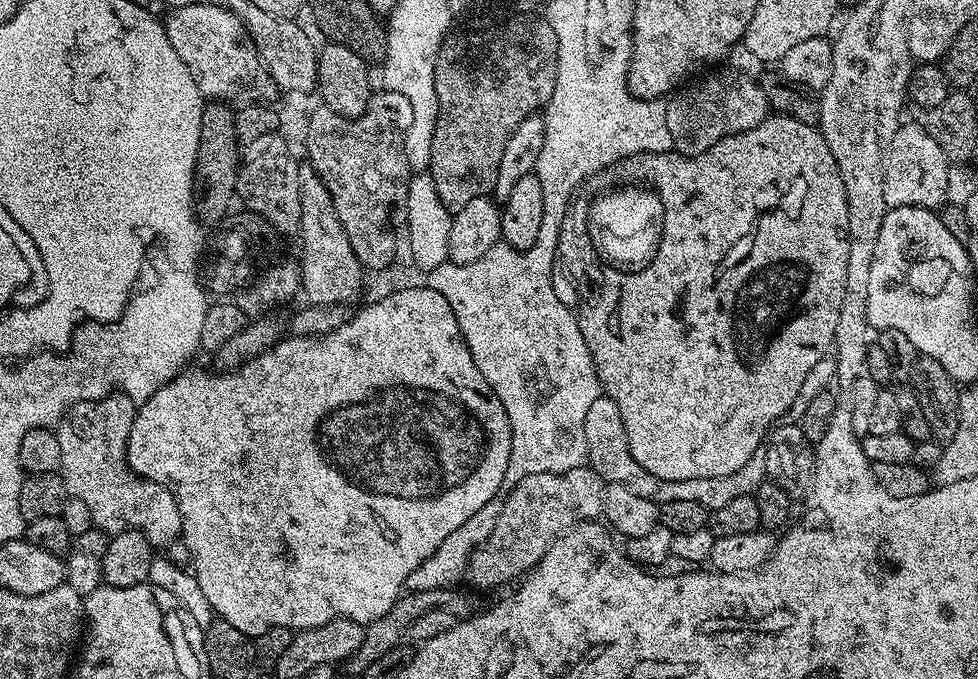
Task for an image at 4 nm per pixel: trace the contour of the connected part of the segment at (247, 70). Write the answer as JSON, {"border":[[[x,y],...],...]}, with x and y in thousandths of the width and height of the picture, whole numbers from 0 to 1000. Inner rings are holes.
{"border":[[[190,9],[177,13],[168,29],[168,47],[212,146],[246,159],[261,152],[278,153],[286,131],[256,60],[254,44],[237,16],[223,9]]]}

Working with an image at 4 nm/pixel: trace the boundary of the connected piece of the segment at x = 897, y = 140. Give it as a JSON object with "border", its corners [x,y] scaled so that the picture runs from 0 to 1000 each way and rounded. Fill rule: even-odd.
{"border":[[[921,181],[904,227],[904,284],[909,308],[948,306],[957,309],[968,296],[968,262],[971,237],[963,227],[963,215],[947,197],[940,181]]]}

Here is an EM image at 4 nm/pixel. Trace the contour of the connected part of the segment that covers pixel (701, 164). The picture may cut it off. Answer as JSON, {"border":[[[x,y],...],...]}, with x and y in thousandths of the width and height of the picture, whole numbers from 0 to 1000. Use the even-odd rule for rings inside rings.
{"border":[[[789,168],[775,186],[771,186],[762,194],[738,203],[738,209],[726,215],[726,221],[713,224],[710,230],[700,230],[690,221],[686,224],[658,224],[655,230],[640,230],[630,242],[624,243],[623,247],[617,247],[611,255],[612,265],[615,295],[610,297],[609,306],[607,302],[601,300],[601,295],[596,286],[590,287],[586,293],[585,303],[575,327],[572,362],[570,365],[571,389],[572,393],[575,392],[581,399],[583,411],[589,412],[589,424],[593,429],[593,442],[597,446],[594,454],[591,454],[595,498],[603,515],[603,527],[609,541],[617,582],[623,583],[628,592],[628,598],[632,598],[632,610],[636,610],[636,622],[640,627],[640,651],[644,657],[644,669],[648,669],[648,676],[661,692],[665,692],[665,698],[669,698],[669,704],[677,704],[678,707],[738,704],[742,698],[751,698],[755,692],[759,692],[759,686],[763,686],[763,680],[767,680],[767,669],[771,669],[771,663],[779,658],[794,620],[809,608],[814,574],[820,571],[820,563],[824,560],[824,551],[828,551],[828,545],[832,545],[832,539],[836,539],[836,533],[843,529],[838,518],[845,523],[843,510],[847,507],[851,485],[854,482],[855,459],[858,459],[858,442],[862,439],[865,427],[867,299],[865,297],[865,274],[861,268],[861,256],[857,250],[857,239],[853,239],[853,227],[849,227],[849,215],[845,215],[845,203],[838,194],[837,187],[829,189],[824,186],[824,180],[816,180],[807,171]]]}

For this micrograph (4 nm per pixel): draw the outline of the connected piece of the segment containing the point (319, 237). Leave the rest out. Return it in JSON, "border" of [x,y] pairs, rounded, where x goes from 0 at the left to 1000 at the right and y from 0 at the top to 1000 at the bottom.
{"border":[[[318,240],[306,243],[307,296],[309,321],[305,337],[307,359],[311,373],[305,380],[309,436],[316,449],[349,448],[356,451],[359,442],[368,436],[368,423],[372,418],[374,396],[360,373],[358,351],[344,320],[337,286],[327,265],[327,258],[319,249]]]}

